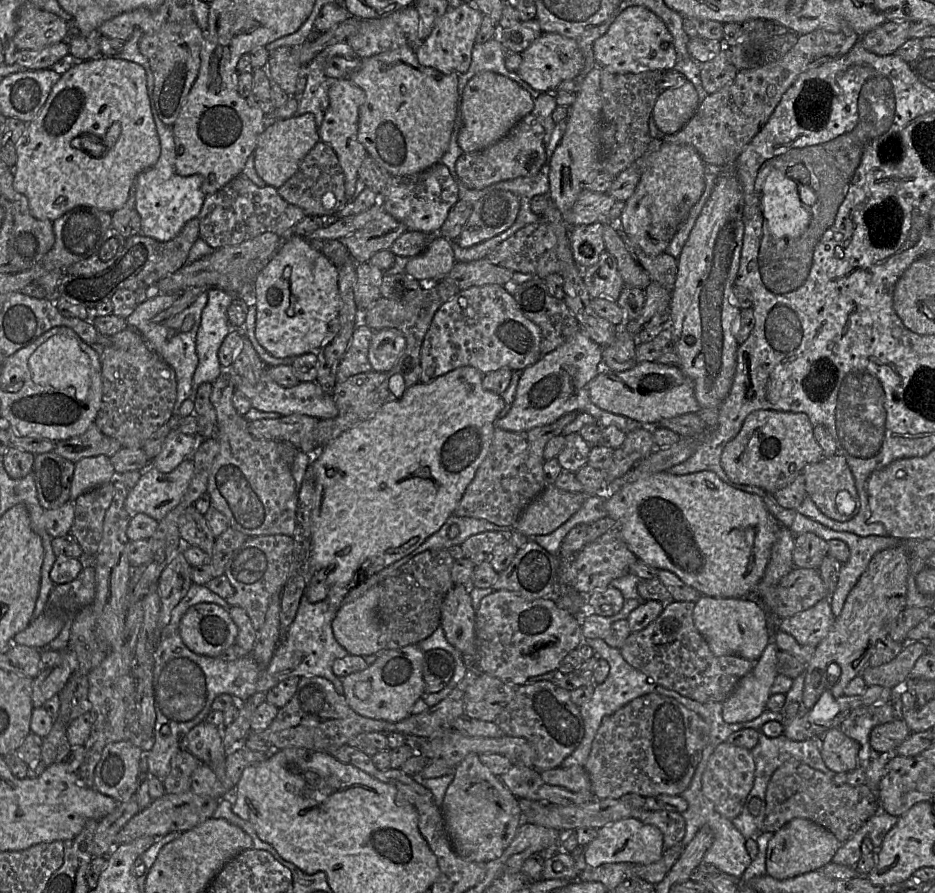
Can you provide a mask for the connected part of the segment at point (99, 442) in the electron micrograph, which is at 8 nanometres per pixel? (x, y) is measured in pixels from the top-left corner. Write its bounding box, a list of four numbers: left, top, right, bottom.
[52,422,121,463]

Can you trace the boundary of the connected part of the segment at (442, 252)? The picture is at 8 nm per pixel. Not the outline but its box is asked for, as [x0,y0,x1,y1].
[405,235,455,283]

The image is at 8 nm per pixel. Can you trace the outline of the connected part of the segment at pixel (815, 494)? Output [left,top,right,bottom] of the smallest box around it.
[802,454,859,522]

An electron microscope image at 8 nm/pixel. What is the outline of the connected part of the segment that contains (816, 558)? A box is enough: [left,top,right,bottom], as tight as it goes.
[793,533,828,569]

